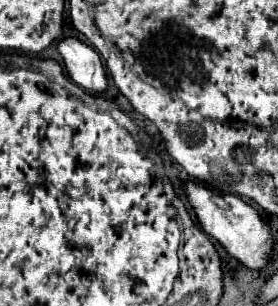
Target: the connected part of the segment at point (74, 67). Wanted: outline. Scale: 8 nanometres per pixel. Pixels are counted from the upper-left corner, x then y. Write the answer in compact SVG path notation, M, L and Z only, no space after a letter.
M62 38L58 42L58 52L64 58L68 76L92 94L106 90L106 74L98 52L76 38Z

